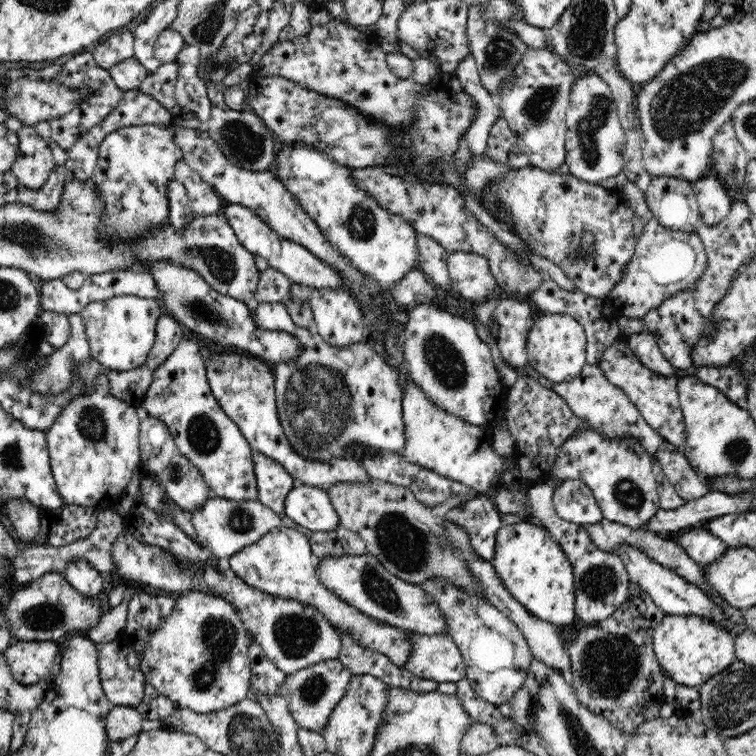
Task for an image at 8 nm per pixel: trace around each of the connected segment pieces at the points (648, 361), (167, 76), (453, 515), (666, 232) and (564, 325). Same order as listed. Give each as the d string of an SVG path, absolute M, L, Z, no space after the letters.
M644 331L638 334L630 334L630 336L626 338L626 343L628 343L630 351L632 351L634 356L638 357L638 361L646 365L648 369L664 377L672 377L675 372L678 372L678 369L674 368L674 366L662 356L662 351L660 351L660 347L653 335Z
M175 62L162 63L158 71L148 75L139 86L144 95L158 101L162 107L169 111L175 111L177 100L175 97L176 70Z
M480 494L445 514L446 521L463 528L469 535L474 553L487 561L494 556L496 534L503 525L502 516L495 507L495 498L496 495Z
M649 216L639 236L634 257L628 262L628 270L623 270L620 283L616 284L607 300L618 314L643 319L663 300L687 289L692 290L707 268L708 254L698 231L667 229Z
M538 312L534 327L526 336L528 371L544 376L554 384L566 384L579 375L586 362L586 333L584 328L568 314Z

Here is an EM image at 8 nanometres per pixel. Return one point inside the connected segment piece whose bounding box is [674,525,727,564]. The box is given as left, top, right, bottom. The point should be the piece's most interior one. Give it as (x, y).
(699, 544)

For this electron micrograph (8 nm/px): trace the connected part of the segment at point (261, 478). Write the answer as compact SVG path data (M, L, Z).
M252 449L252 463L254 463L256 489L258 489L257 500L274 512L282 514L286 494L294 487L292 476L281 464L256 449Z

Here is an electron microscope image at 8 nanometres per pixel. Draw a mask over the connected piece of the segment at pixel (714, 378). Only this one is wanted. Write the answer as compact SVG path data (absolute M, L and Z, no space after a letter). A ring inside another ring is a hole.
M738 357L731 364L723 367L698 367L691 375L698 377L701 382L714 386L738 407L747 408L747 381L738 369Z

